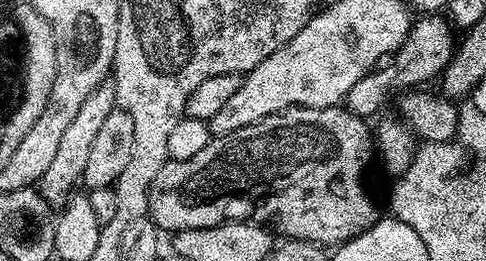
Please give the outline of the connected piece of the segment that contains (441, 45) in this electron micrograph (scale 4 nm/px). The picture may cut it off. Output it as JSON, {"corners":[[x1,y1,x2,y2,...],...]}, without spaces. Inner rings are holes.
{"corners":[[417,16,413,20,412,29,406,35,402,47,391,54,390,60,373,69,362,79,358,79,358,83,354,83,354,87,350,87,346,98,347,109,359,117,372,119,372,116,383,107,384,100,391,93,397,92,396,94,399,94,401,91,412,91,417,87,427,86,424,84,434,80,435,77,437,80,443,74,444,68,450,63,453,53,456,52,457,44,457,34,447,16]]}

